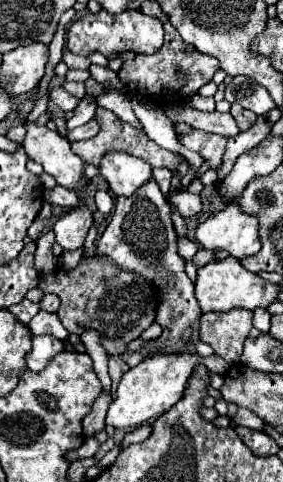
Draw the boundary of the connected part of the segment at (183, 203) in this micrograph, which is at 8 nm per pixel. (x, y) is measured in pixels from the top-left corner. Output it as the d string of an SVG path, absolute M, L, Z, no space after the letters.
M181 189L179 193L175 193L173 197L171 197L171 201L173 201L173 205L179 209L179 213L183 215L183 217L193 217L193 215L197 215L199 211L201 211L201 197L199 195L195 195L195 193L191 193L191 191L187 191L187 189Z

